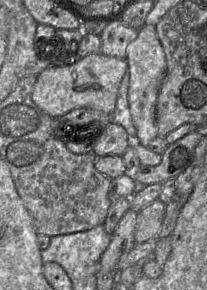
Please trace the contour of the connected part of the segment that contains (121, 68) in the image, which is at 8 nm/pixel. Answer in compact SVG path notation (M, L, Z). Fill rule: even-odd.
M92 53L68 66L48 66L39 75L32 91L33 102L53 118L76 108L92 108L112 115L122 78L128 70L126 59Z

